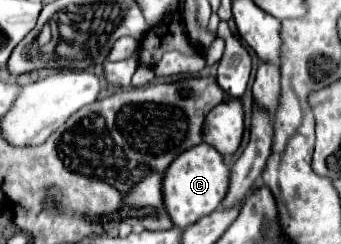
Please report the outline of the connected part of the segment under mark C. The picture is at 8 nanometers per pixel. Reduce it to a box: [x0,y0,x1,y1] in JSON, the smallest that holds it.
[162,142,230,228]

